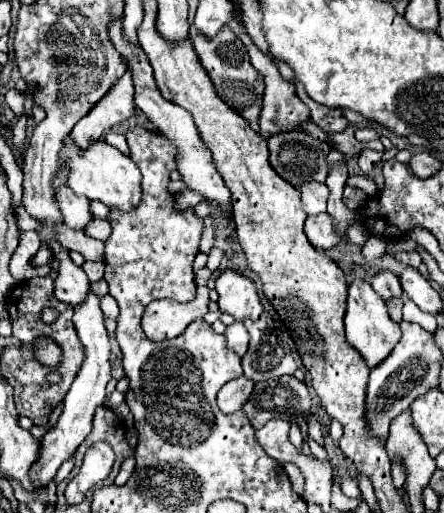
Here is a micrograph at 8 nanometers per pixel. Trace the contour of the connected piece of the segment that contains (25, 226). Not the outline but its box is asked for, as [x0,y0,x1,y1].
[17,208,41,230]

